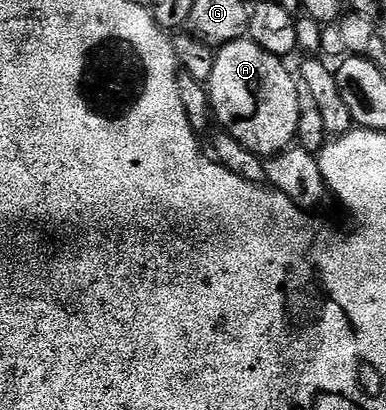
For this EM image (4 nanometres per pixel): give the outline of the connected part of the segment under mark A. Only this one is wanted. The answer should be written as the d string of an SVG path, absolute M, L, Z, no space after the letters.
M240 40L218 47L209 79L214 121L219 121L233 140L264 160L280 154L296 141L301 90L296 75L283 66L286 66L284 59L265 52L256 42Z

